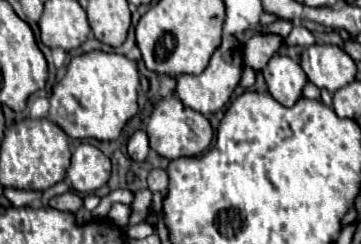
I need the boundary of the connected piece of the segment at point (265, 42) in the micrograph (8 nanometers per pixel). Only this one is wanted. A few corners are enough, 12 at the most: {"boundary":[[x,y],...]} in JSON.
{"boundary":[[257,32],[243,48],[245,64],[261,70],[283,36]]}

